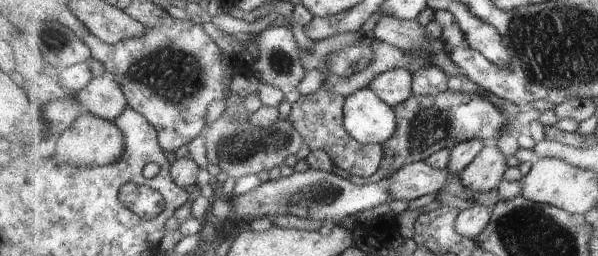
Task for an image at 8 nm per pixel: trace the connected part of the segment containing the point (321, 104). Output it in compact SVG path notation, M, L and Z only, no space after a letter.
M320 88L315 93L301 96L292 104L287 116L303 137L303 143L310 151L325 151L333 161L335 170L348 176L357 177L358 181L367 181L379 170L383 162L383 147L378 144L361 144L344 127L344 106L346 98L329 89Z

